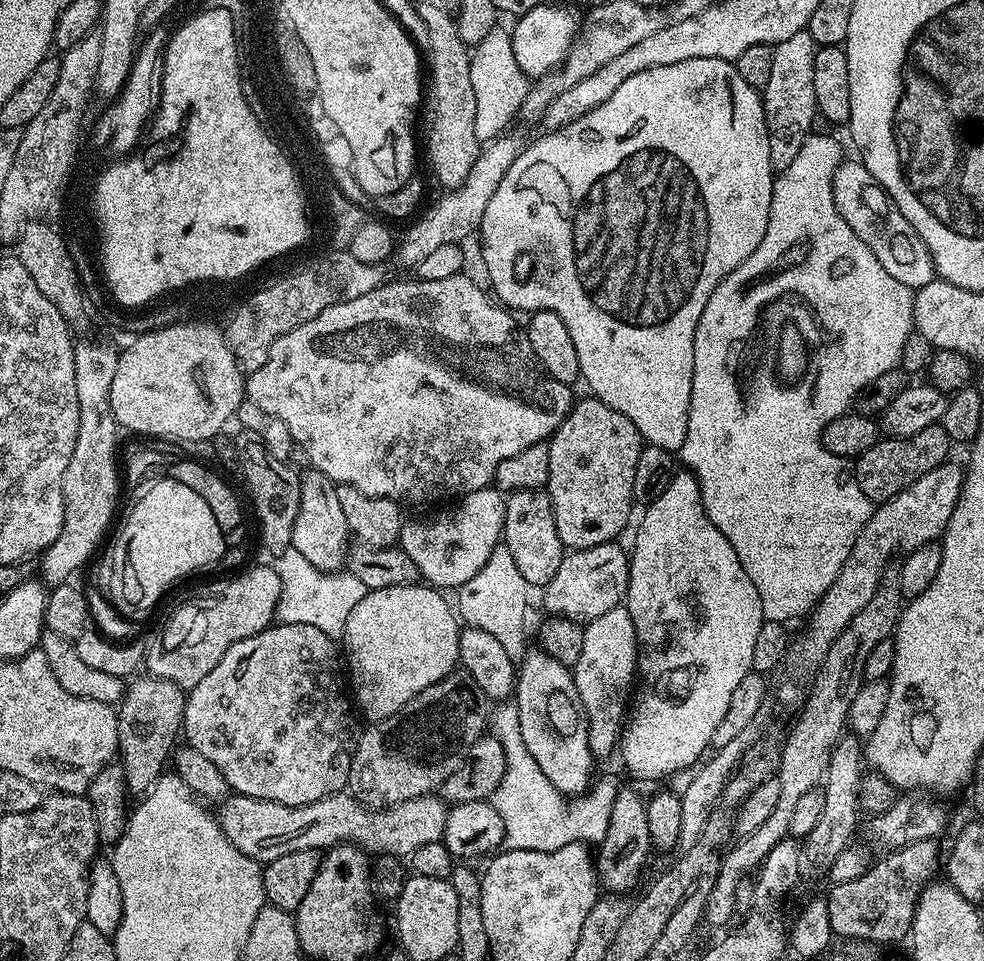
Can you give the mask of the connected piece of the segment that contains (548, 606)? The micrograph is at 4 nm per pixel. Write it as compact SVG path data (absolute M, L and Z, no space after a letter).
M609 542L577 548L565 555L558 574L543 585L544 608L547 615L564 616L567 620L587 622L614 610L625 603L628 594L628 561L629 553L619 548L619 543Z

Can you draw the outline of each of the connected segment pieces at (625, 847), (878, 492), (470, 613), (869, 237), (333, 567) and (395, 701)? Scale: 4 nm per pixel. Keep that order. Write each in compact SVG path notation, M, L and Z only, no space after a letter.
M628 786L621 787L620 793L614 798L614 806L610 806L610 818L604 826L604 835L599 837L600 849L594 852L594 871L599 883L608 887L607 891L612 894L624 894L627 888L632 888L640 880L640 871L648 860L648 848L653 847L650 838L650 825L646 823L646 800L639 791Z
M940 424L926 426L926 430L918 430L913 436L898 436L881 438L877 444L870 446L866 454L855 457L854 471L858 486L862 486L862 494L879 506L884 501L894 498L906 486L918 482L922 474L930 474L938 465L949 459L948 451L953 451L954 445L946 430Z
M501 542L491 552L482 570L457 589L456 610L465 625L493 634L505 647L506 656L516 662L523 659L528 652L524 630L527 592L530 592L530 585L522 578L518 566L514 565L509 548Z
M845 159L839 166L832 183L834 190L834 204L838 206L838 214L846 218L846 226L874 250L874 258L882 262L886 274L898 278L913 290L926 286L931 280L937 279L936 267L932 261L930 250L922 238L918 238L918 230L906 222L902 210L892 204L892 200L886 194L886 190L866 170L866 166L859 159Z
M308 470L308 473L305 471L300 477L300 505L298 518L294 522L292 547L319 572L336 574L349 559L348 540L350 544L350 533L346 517L342 514L342 505L338 503L336 484L326 474L315 470Z
M423 583L411 584L410 586L390 586L389 588L374 588L369 590L362 598L362 602L358 602L358 606L354 606L354 610L350 610L350 618L346 618L346 630L342 637L342 648L348 651L348 660L346 656L346 668L352 672L356 672L356 696L354 692L354 704L357 709L364 711L365 721L375 722L377 720L385 720L390 718L398 710L402 710L402 706L406 706L406 702L410 702L422 690L426 690L430 686L434 686L439 680L449 676L457 667L460 659L460 651L458 650L458 642L460 641L461 621L458 619L457 613L454 611L453 605L447 604L440 596L441 593L435 587L425 586Z

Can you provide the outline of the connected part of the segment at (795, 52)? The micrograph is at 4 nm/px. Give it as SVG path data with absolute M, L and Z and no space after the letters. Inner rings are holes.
M806 30L786 38L772 49L774 63L770 65L770 82L762 90L764 121L770 138L770 158L773 169L779 170L794 162L802 142L813 131L812 119L818 113L814 102L814 58L817 43Z

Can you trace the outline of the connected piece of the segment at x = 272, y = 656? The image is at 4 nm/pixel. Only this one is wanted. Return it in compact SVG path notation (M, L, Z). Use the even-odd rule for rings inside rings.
M279 622L263 628L250 638L242 638L242 642L234 642L234 646L230 646L226 650L226 654L222 654L222 662L218 662L218 666L214 666L214 670L210 670L210 674L206 674L206 678L202 678L202 682L198 682L198 686L194 686L187 693L182 729L183 739L188 739L185 740L187 747L198 750L198 754L203 754L205 758L210 758L210 762L214 762L214 766L218 766L218 770L222 770L222 778L226 778L229 789L242 796L262 798L270 802L278 802L282 806L306 806L310 802L318 802L322 798L332 796L335 792L345 791L350 778L352 756L356 752L358 727L356 728L356 720L352 717L353 701L350 699L349 693L348 696L344 693L344 680L340 677L342 660L341 657L340 660L336 657L336 648L338 652L337 641L331 636L322 634L322 630L318 630L318 626L281 624Z

